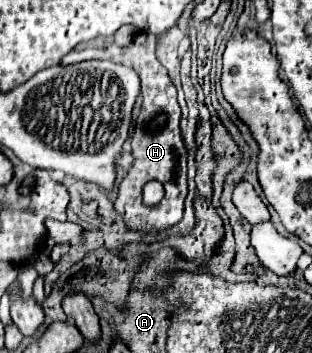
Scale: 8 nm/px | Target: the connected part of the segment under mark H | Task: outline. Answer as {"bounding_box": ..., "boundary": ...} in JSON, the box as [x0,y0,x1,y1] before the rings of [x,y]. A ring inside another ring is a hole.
{"bounding_box":[108,31,186,232],"boundary":[[[140,31],[128,46],[108,46],[108,60],[130,66],[140,76],[140,94],[142,106],[136,118],[136,130],[132,134],[132,156],[134,162],[118,186],[118,198],[114,200],[114,208],[122,214],[124,222],[134,230],[156,232],[166,230],[180,222],[186,198],[186,148],[180,136],[180,106],[176,102],[176,88],[168,78],[166,68],[156,60],[156,36]],[[148,66],[148,68],[146,68]],[[158,180],[164,186],[164,198],[156,206],[144,206],[142,202],[142,188],[146,182]]]}

